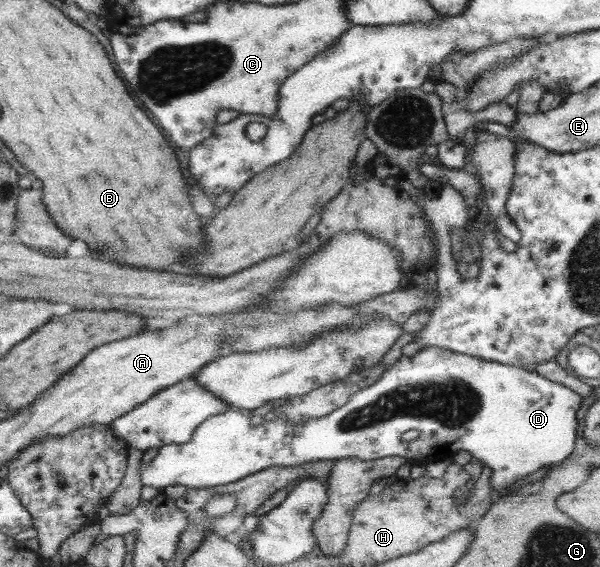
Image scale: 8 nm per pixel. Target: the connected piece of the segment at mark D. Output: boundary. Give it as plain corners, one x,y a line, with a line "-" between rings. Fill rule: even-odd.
422,347
412,356
400,356
372,386
354,393
344,406
332,414
308,419
302,425
279,417
253,425
251,415
236,408
208,417
197,427
189,443
162,446
153,461
143,461
141,477
144,485
159,491
177,484
201,489
225,486
275,465
295,467
313,461
350,457
369,461
390,459
393,456
409,459
407,462
411,464
425,465
451,457
463,449
472,460
489,467
489,483
495,491
512,489
517,479
568,458
577,435
575,411
580,403
580,395
534,371
449,351
444,347
-
413,429
419,431
415,441
399,441
399,435

